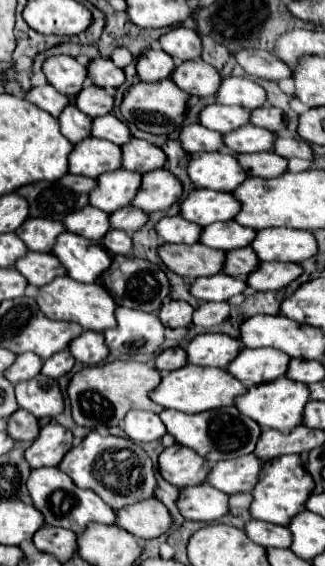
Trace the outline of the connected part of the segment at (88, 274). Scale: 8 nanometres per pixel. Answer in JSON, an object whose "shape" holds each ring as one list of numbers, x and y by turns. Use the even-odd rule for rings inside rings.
{"shape":[[69,231,57,237,51,253,57,255,67,275,79,283,93,283,111,265,111,255,99,243]]}

